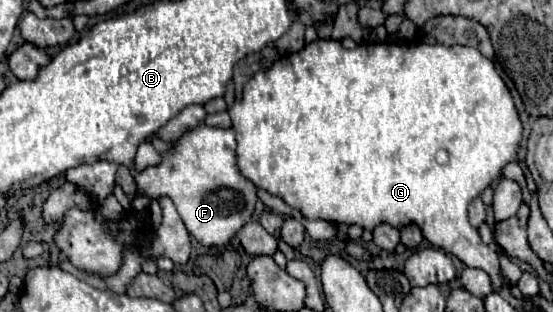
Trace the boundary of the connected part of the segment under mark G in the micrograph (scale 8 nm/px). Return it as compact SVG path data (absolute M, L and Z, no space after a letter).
M321 40L311 42L305 48L301 48L295 54L289 54L289 58L277 60L269 70L257 72L243 88L243 98L235 102L229 110L229 116L233 120L233 128L237 132L237 166L255 186L267 190L273 196L279 196L285 200L291 208L299 210L305 218L321 218L327 222L337 224L359 224L365 230L373 230L377 224L387 222L395 224L395 228L403 228L409 222L415 222L423 236L433 244L443 248L445 252L455 254L461 262L473 268L481 268L489 272L493 280L495 292L499 292L501 284L505 282L499 266L499 258L493 250L489 250L487 244L479 238L477 228L469 224L467 218L467 206L469 202L479 196L497 176L501 176L501 170L507 162L517 158L519 142L521 142L521 120L515 110L513 98L503 84L501 76L497 74L491 60L487 60L479 50L467 48L467 46L429 46L429 44L359 44L353 50L343 48L337 40Z

